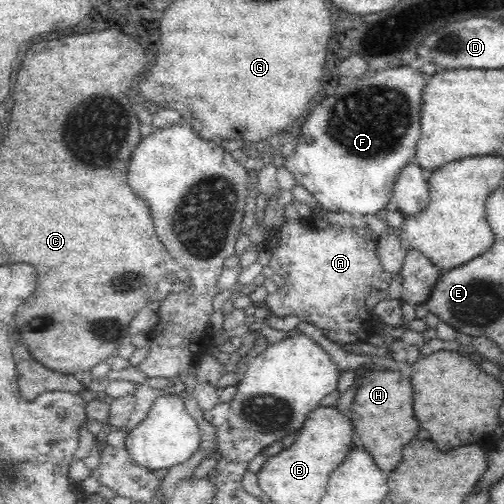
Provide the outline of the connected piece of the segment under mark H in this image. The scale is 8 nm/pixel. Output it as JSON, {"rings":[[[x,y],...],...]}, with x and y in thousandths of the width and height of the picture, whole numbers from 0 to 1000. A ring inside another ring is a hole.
{"rings":[[[730,728],[716,734],[706,764],[710,778],[694,808],[694,833],[706,867],[720,891],[742,911],[762,944],[772,946],[778,933],[794,921],[800,889],[821,873],[833,841],[821,821],[819,768],[812,750],[790,734],[738,736]]]}

